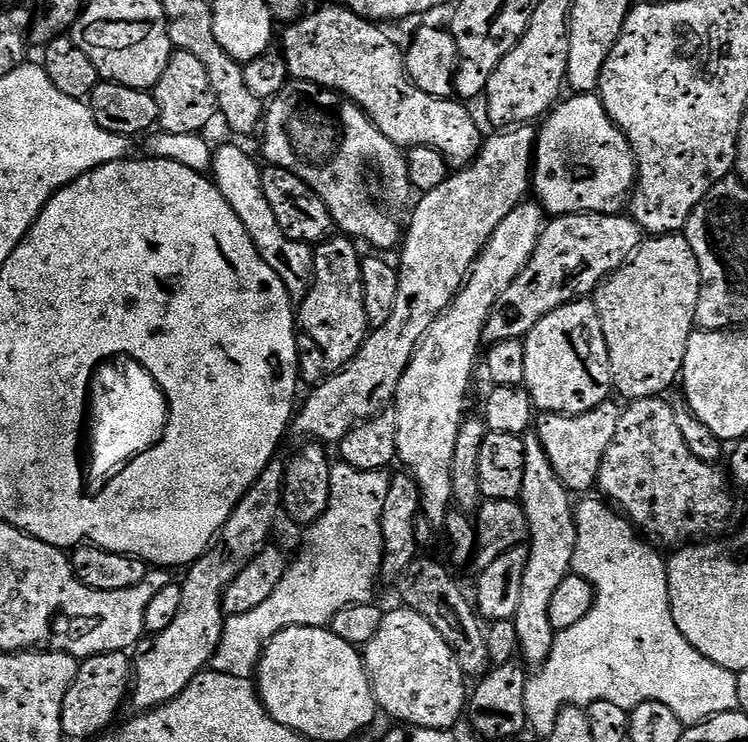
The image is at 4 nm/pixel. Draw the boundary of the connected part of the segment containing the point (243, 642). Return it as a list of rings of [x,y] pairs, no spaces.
[[[343,462],[333,463],[328,509],[305,531],[308,545],[297,560],[295,557],[291,561],[270,598],[250,612],[225,619],[218,650],[212,655],[211,671],[249,680],[259,667],[264,645],[282,630],[327,627],[338,610],[351,604],[373,603],[372,595],[376,592],[376,580],[381,579],[380,567],[384,561],[380,523],[389,479],[387,471],[367,472],[354,470],[354,466]]]

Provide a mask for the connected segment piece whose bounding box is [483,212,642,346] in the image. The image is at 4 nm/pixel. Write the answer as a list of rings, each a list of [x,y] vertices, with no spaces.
[[[589,212],[578,216],[557,216],[544,225],[538,246],[522,274],[498,298],[484,327],[483,343],[491,346],[528,335],[546,314],[573,300],[588,298],[596,289],[632,259],[642,243],[642,229],[631,215]]]

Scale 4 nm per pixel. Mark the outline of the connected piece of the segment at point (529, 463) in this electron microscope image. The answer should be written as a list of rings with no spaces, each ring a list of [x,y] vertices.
[[[529,430],[523,437],[526,474],[522,478],[519,502],[526,514],[530,543],[527,545],[526,574],[522,578],[522,598],[518,598],[518,610],[514,619],[520,643],[519,655],[523,663],[539,666],[546,662],[546,658],[550,658],[550,650],[556,641],[557,632],[550,622],[550,602],[562,578],[572,572],[572,559],[576,549],[576,513],[573,497],[558,478],[558,474],[554,474],[554,466],[550,466],[550,458],[546,456],[546,450],[542,448],[536,431]]]

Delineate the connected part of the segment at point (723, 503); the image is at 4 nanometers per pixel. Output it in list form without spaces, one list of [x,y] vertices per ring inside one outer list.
[[[651,396],[645,400],[631,401],[627,407],[620,413],[614,442],[610,442],[606,458],[602,458],[599,491],[604,491],[603,495],[631,520],[645,537],[653,541],[661,540],[656,541],[661,545],[683,546],[713,534],[723,533],[720,531],[723,530],[724,523],[732,516],[732,496],[728,493],[730,484],[725,473],[723,476],[716,464],[707,464],[702,462],[702,458],[694,458],[694,454],[690,454],[690,449],[686,447],[682,433],[674,422],[674,410],[667,399]]]

